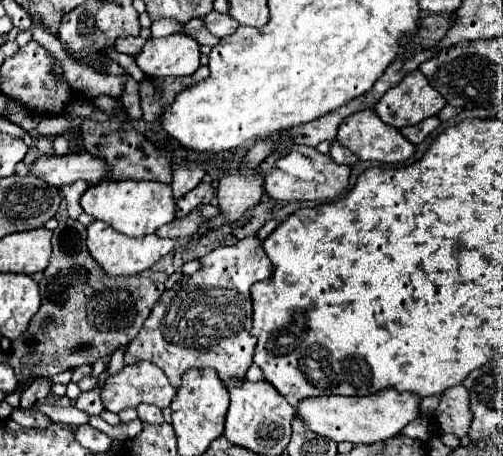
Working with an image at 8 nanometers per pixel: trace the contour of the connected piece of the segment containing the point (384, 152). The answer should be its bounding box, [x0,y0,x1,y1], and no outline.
[338,110,416,164]

